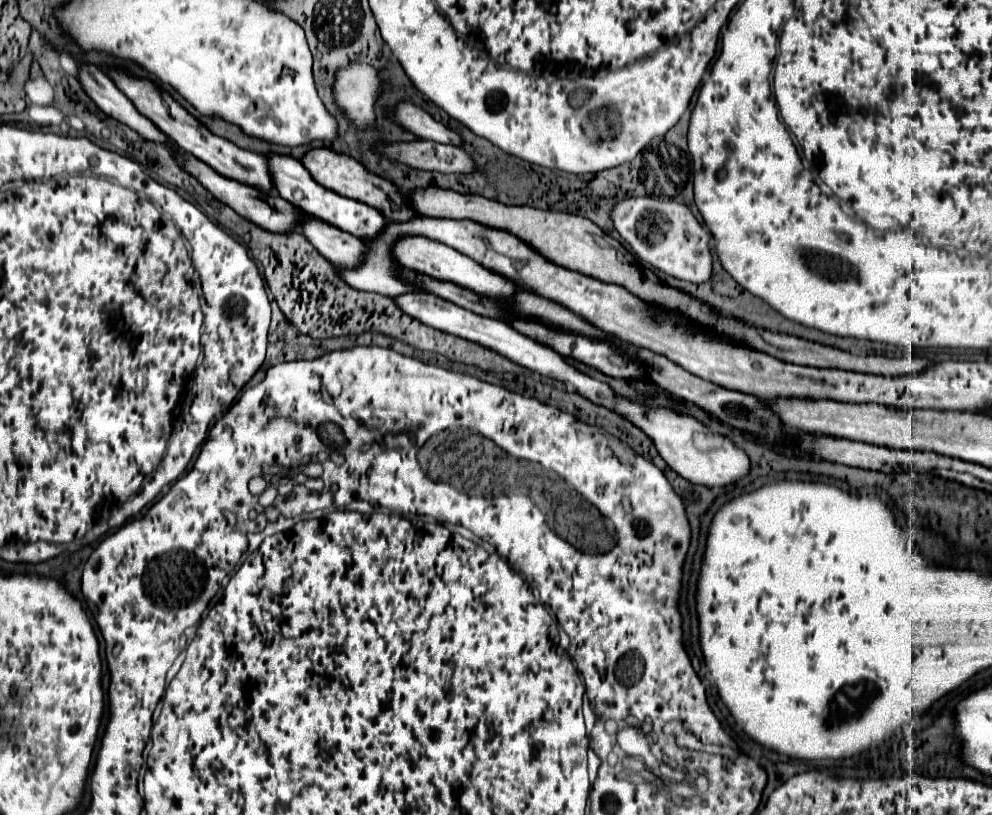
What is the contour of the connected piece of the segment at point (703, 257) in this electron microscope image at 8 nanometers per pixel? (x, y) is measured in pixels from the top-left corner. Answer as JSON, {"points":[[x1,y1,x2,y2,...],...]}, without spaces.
{"points":[[648,196,644,198,622,198,610,210,610,218,618,234,630,244,636,258,652,268,686,280,692,284,708,282,712,276,712,254,710,254,710,232,696,220,686,204,660,202]]}

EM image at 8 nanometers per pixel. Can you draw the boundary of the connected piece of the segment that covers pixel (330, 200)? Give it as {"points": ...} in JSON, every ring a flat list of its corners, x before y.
{"points":[[270,154,268,160,272,164,272,178,276,180,278,194,284,200,296,204,298,208,304,208,304,212,308,212,308,214,360,238,360,240,374,240,386,228,386,220,384,220,384,216,380,216,380,212,376,212,374,208,368,208,366,204,360,204,356,200,348,200,348,198,320,186,310,176,310,172,302,166,300,160,290,158,290,156,278,156,278,154]]}

